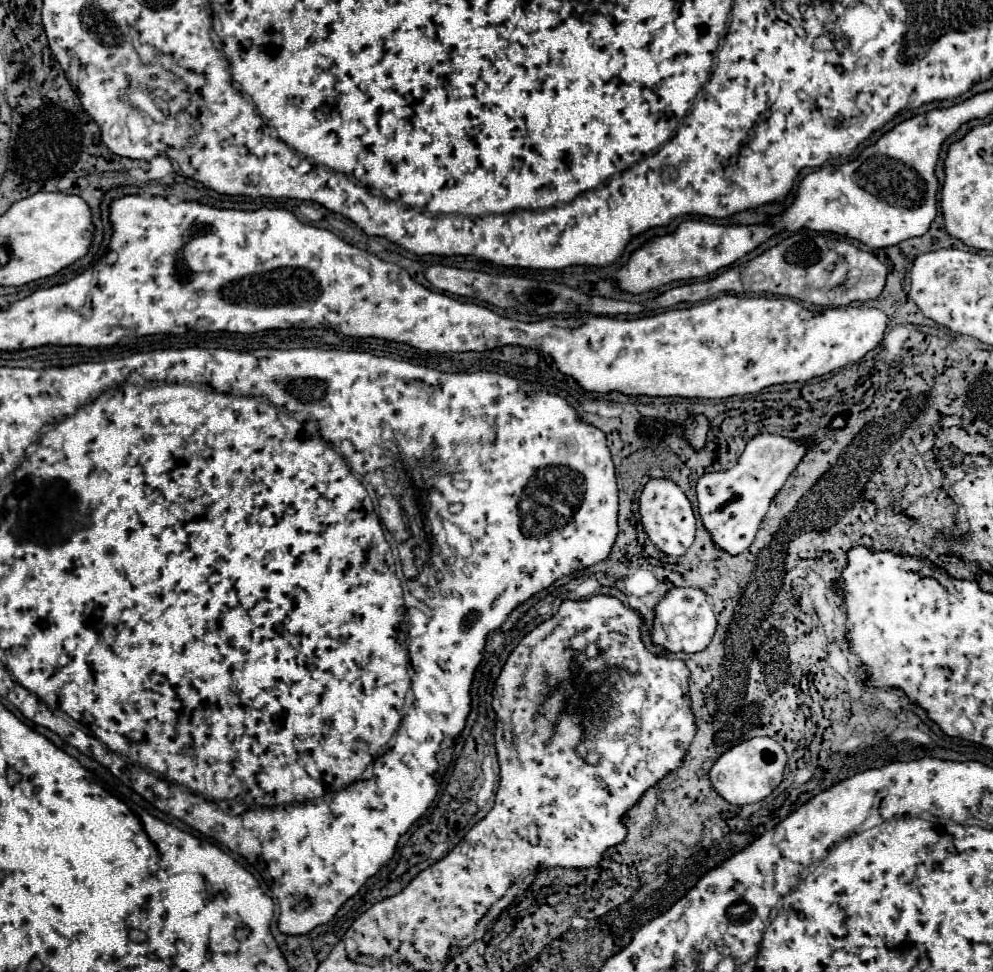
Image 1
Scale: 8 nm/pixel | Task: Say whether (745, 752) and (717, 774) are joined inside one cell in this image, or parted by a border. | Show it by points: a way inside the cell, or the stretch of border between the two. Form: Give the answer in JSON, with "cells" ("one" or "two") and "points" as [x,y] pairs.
{"cells":"one","points":[[728,764]]}

